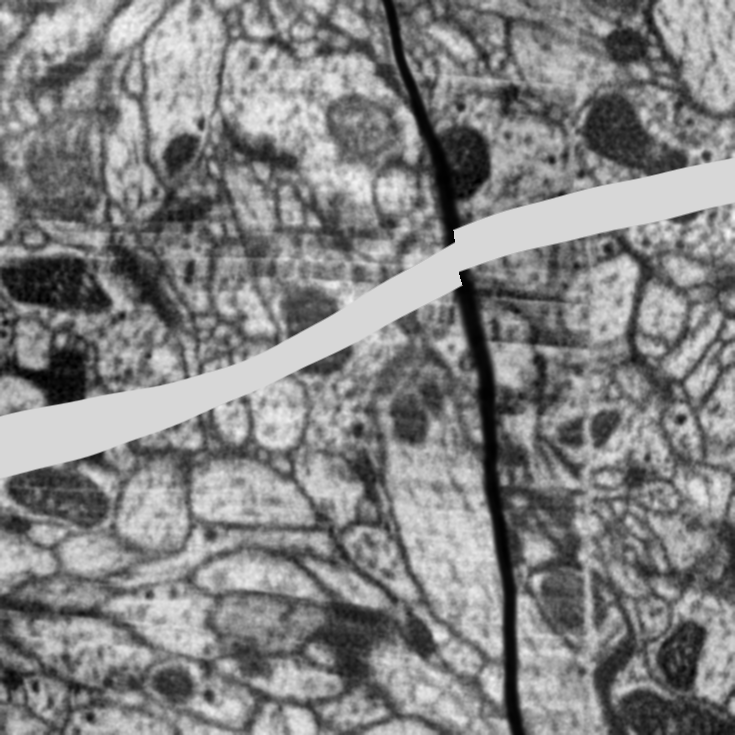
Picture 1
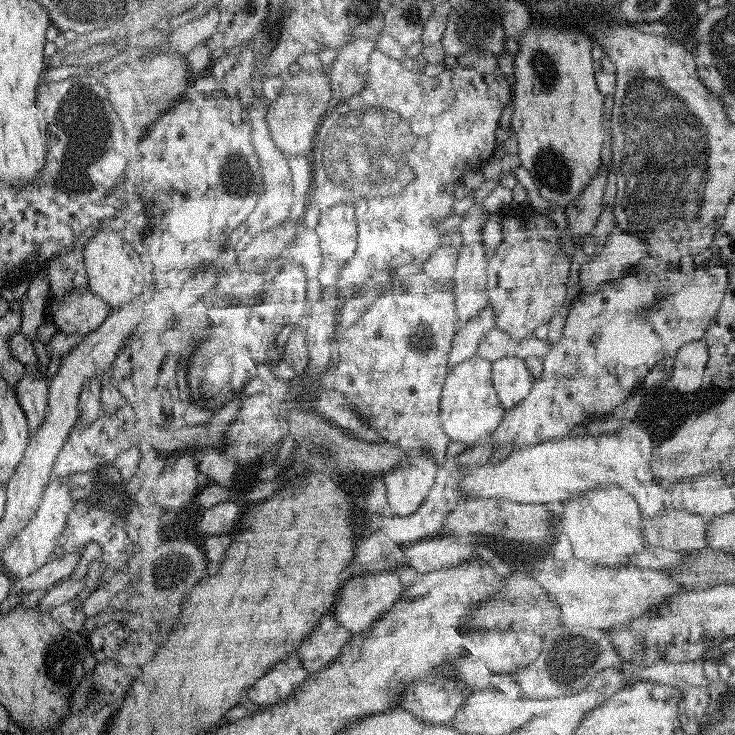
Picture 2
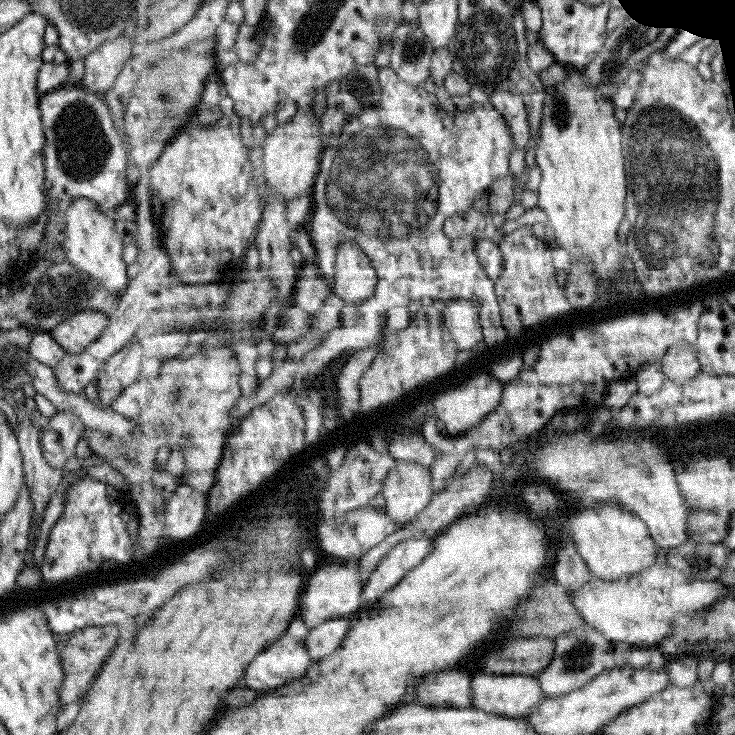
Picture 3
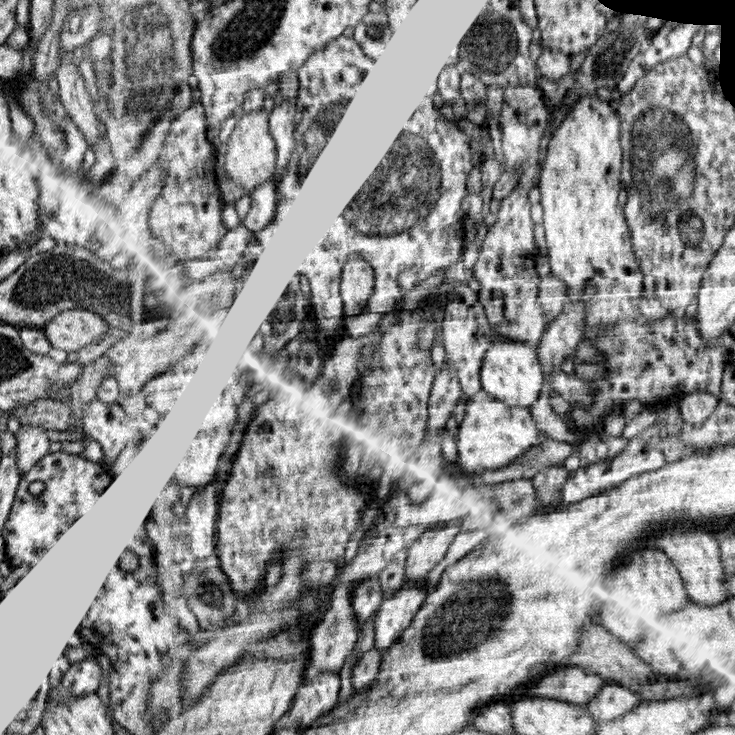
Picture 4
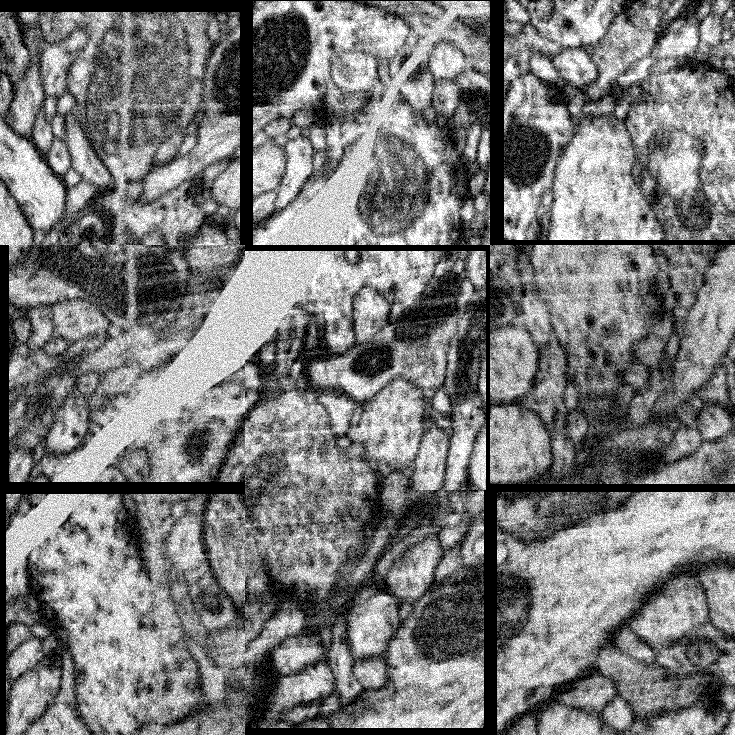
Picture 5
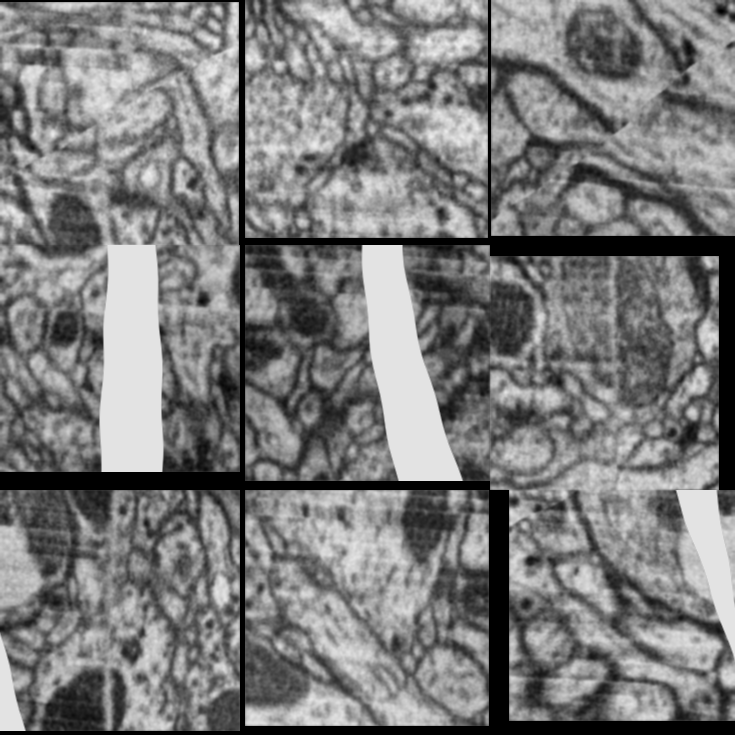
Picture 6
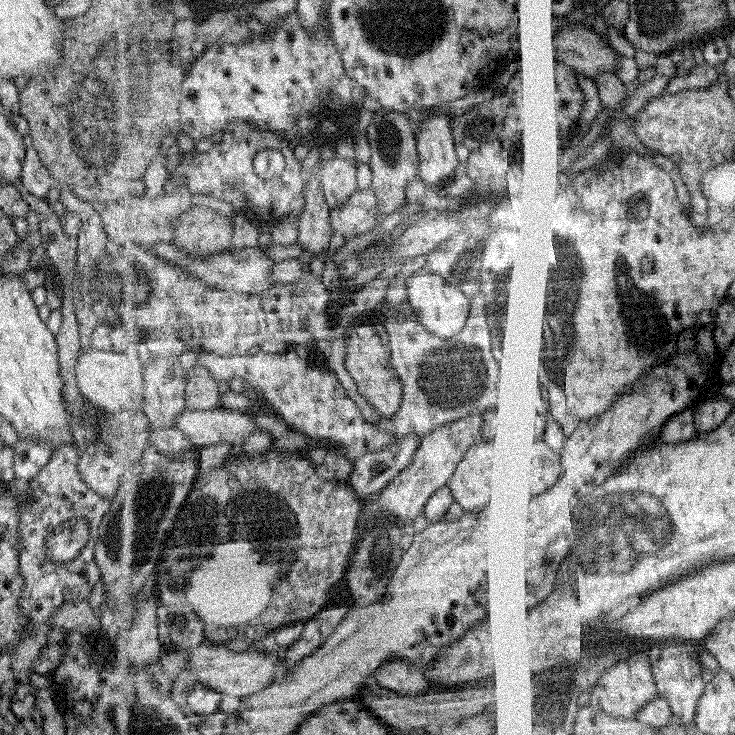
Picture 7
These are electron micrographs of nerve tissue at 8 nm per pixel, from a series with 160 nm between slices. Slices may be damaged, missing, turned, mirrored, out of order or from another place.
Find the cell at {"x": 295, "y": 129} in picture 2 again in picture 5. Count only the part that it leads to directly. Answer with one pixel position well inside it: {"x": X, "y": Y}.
{"x": 260, "y": 172}

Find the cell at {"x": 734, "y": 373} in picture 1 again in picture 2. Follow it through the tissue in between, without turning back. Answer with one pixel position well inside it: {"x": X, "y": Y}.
{"x": 1, "y": 425}

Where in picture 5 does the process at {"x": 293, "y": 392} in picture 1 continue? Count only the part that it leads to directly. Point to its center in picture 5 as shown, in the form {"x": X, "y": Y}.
{"x": 514, "y": 445}

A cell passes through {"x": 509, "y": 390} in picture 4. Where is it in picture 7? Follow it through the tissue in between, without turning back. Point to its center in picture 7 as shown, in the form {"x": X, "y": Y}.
{"x": 443, "y": 309}

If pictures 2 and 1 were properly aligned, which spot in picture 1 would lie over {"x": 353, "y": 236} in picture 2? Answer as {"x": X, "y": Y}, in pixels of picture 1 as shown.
{"x": 389, "y": 220}

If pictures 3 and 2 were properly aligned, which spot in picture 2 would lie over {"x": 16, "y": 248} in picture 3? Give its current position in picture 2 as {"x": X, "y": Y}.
{"x": 19, "y": 248}

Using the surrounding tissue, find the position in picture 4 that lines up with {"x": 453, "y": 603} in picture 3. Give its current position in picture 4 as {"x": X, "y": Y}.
{"x": 473, "y": 625}

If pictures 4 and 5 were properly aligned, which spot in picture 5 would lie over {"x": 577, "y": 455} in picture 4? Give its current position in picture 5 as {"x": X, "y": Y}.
{"x": 590, "y": 462}

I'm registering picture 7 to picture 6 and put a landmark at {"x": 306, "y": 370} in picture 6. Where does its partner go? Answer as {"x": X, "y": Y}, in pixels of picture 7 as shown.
{"x": 402, "y": 401}

